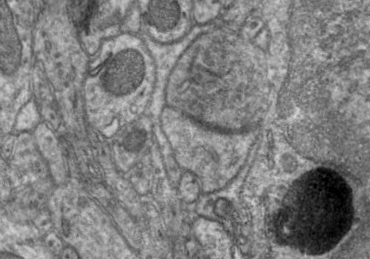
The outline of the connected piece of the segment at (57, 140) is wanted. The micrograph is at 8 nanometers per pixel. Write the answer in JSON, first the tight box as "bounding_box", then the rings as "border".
{"bounding_box":[33,121,68,186],"border":[[[41,121],[33,130],[36,146],[46,161],[49,177],[55,186],[68,180],[67,166],[64,157],[64,140],[61,134],[54,131],[46,122]]]}

